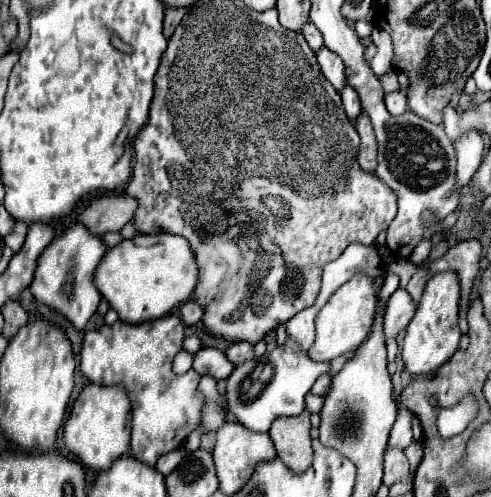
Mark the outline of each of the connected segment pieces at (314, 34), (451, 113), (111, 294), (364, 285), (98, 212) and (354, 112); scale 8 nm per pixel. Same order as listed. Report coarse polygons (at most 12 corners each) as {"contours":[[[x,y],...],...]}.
{"contours":[[[314,25],[304,27],[304,37],[314,53],[318,53],[322,43],[322,33]],[[448,105],[443,110],[445,132],[452,141],[456,135],[456,109]],[[140,233],[108,249],[94,285],[130,325],[192,297],[188,241]],[[364,273],[316,317],[314,361],[360,347],[378,297]],[[100,197],[78,217],[94,235],[120,231],[138,201]],[[350,85],[340,93],[350,121],[362,113],[360,99]]]}

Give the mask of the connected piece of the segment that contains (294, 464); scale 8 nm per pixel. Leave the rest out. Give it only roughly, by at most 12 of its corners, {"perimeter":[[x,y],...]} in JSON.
{"perimeter":[[310,413],[280,417],[268,435],[288,469],[312,465]]}

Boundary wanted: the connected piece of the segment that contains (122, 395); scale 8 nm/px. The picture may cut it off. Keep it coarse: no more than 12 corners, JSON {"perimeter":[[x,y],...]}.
{"perimeter":[[86,385],[64,425],[66,449],[108,469],[130,445],[124,387]]}

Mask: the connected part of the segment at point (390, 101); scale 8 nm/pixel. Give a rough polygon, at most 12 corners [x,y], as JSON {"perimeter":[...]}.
{"perimeter":[[388,93],[386,109],[392,115],[408,111],[404,93]]}

